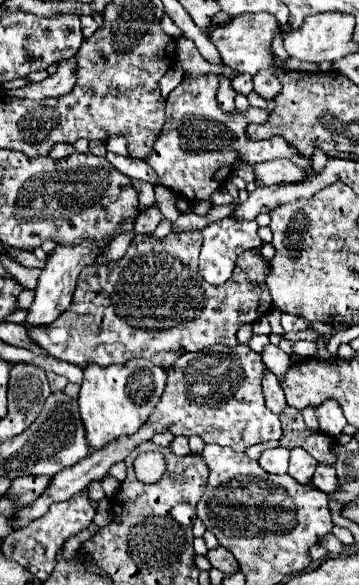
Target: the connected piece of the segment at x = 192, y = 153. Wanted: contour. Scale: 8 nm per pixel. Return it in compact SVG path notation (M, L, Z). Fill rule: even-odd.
M209 73L197 79L185 79L177 89L169 93L165 127L159 133L153 151L145 159L157 173L161 185L165 185L167 189L173 187L175 193L181 193L189 201L195 201L209 199L213 191L225 183L235 163L241 159L249 165L269 159L291 159L307 173L311 171L311 161L307 157L301 157L301 153L297 153L297 147L289 145L289 141L285 141L283 137L274 136L267 140L249 141L245 137L247 125L265 123L271 117L271 111L261 107L249 107L249 117L239 117L237 109L225 113L215 99L217 87L217 77Z

